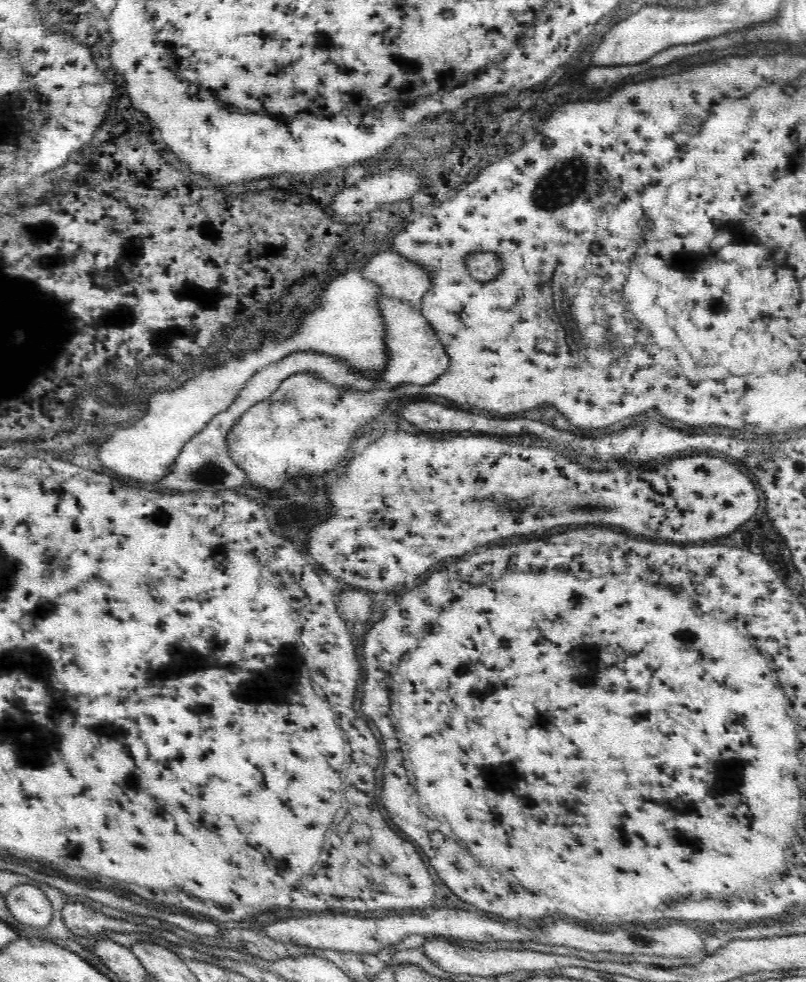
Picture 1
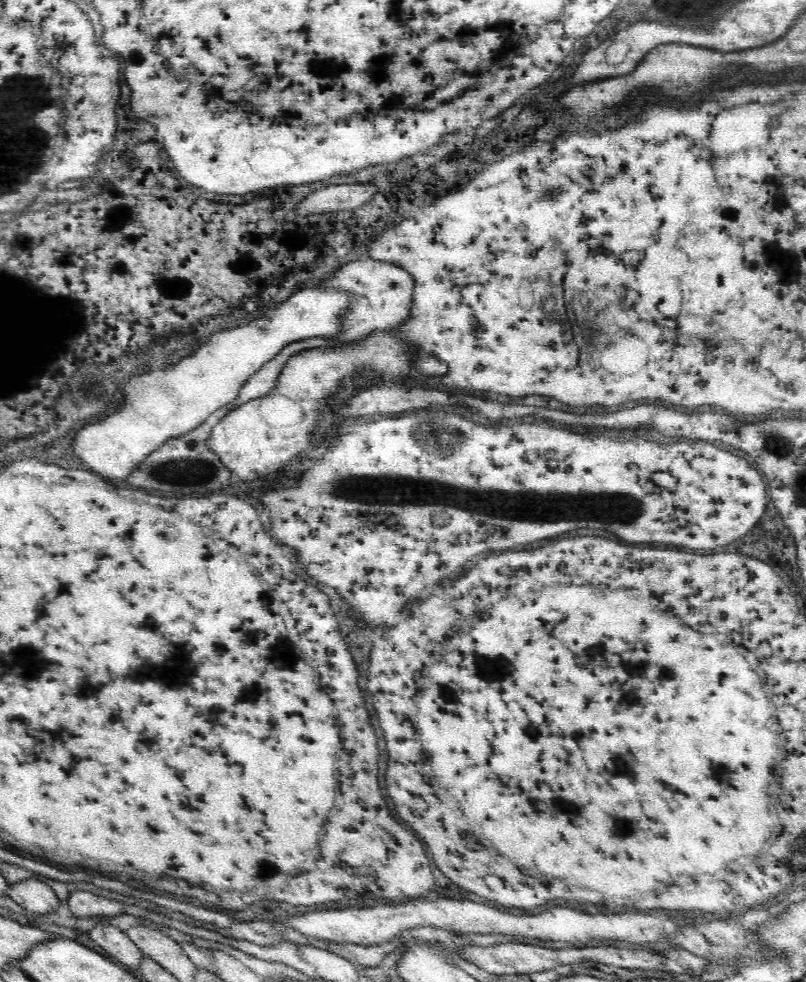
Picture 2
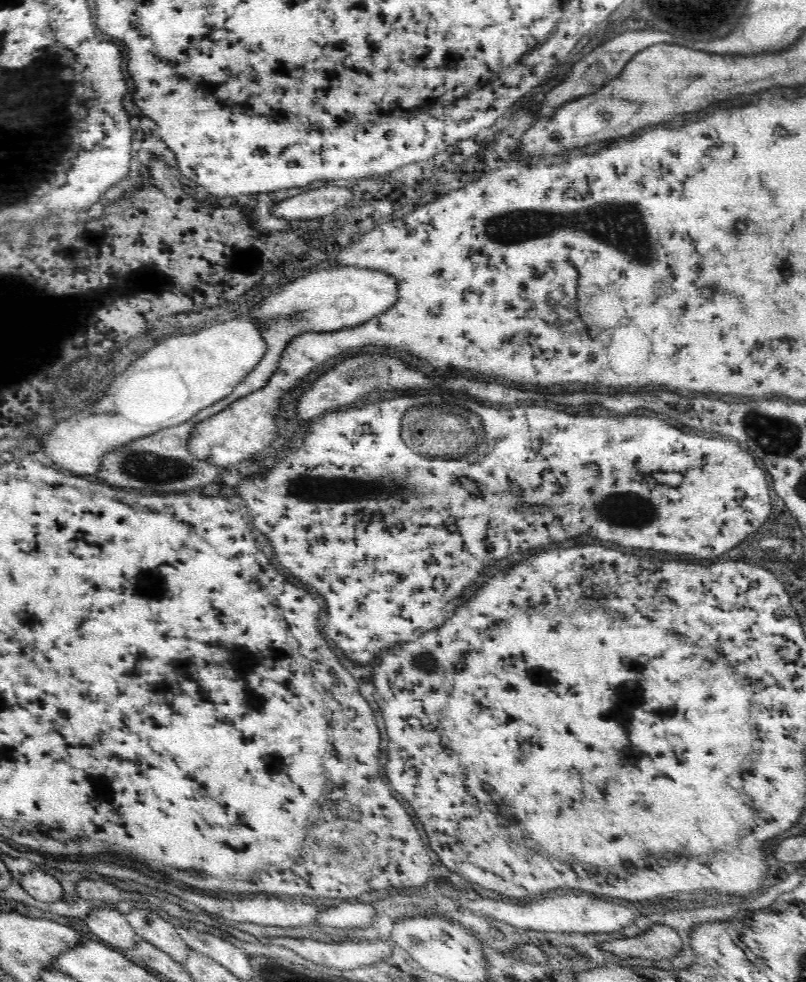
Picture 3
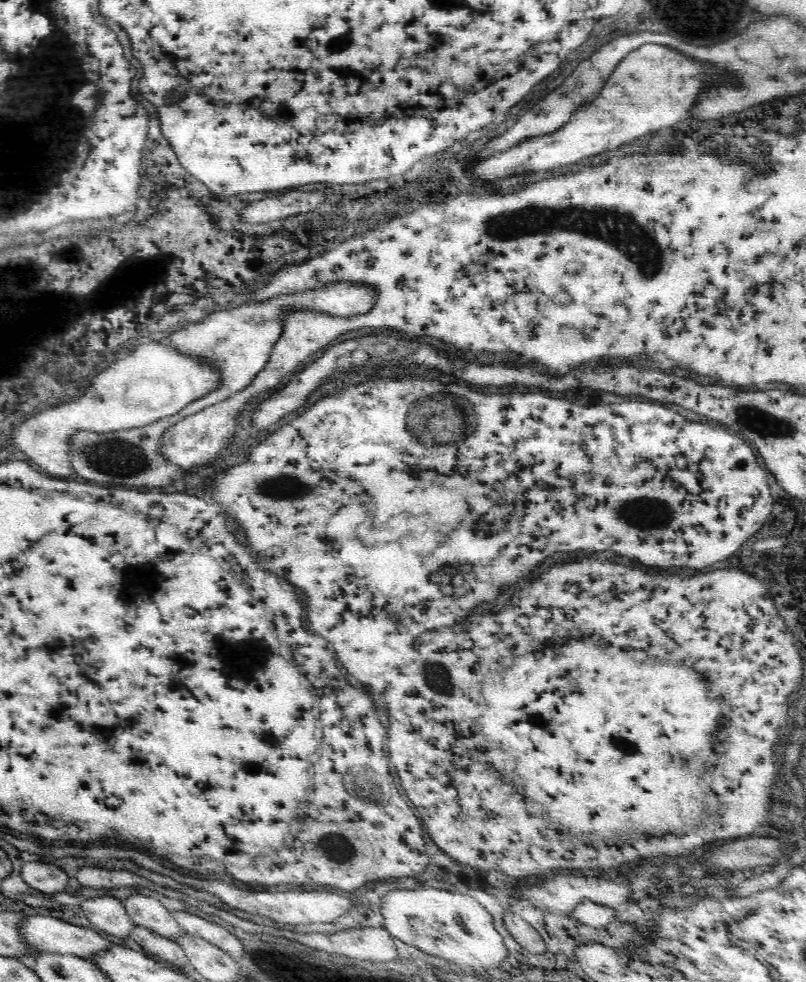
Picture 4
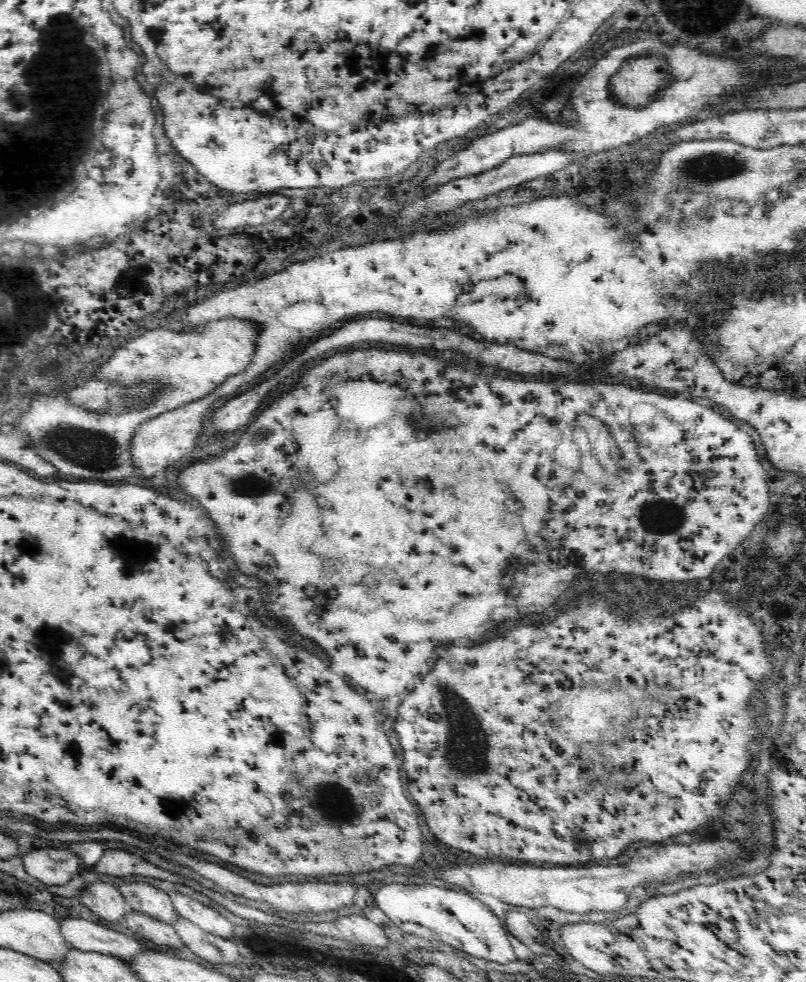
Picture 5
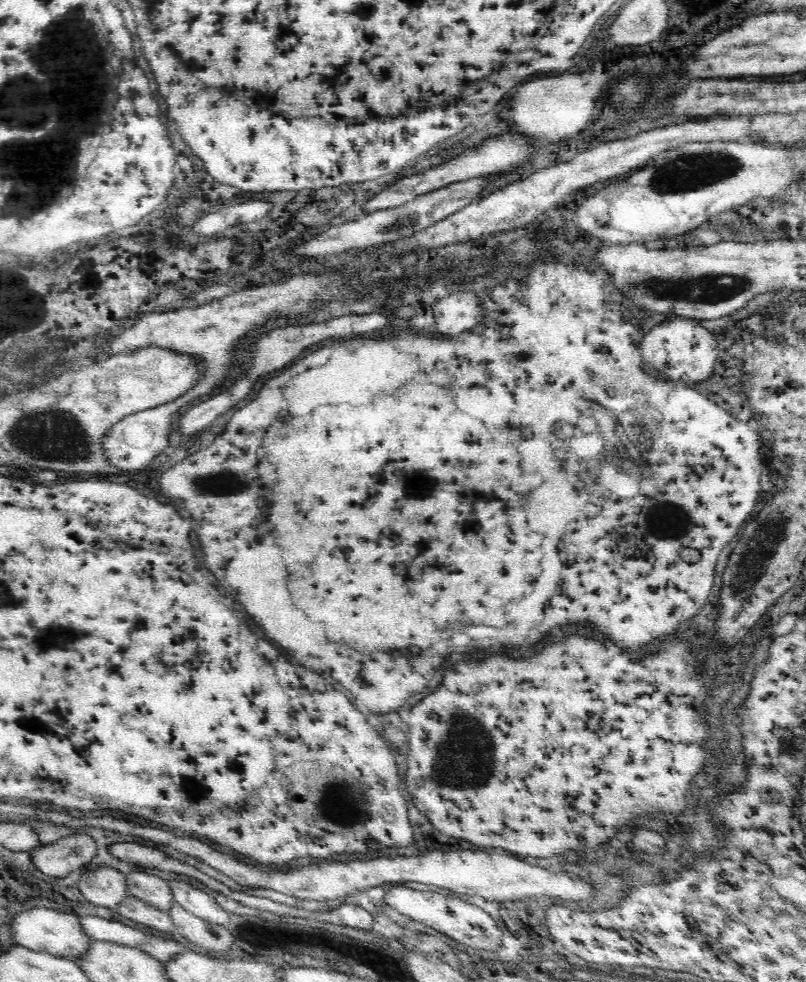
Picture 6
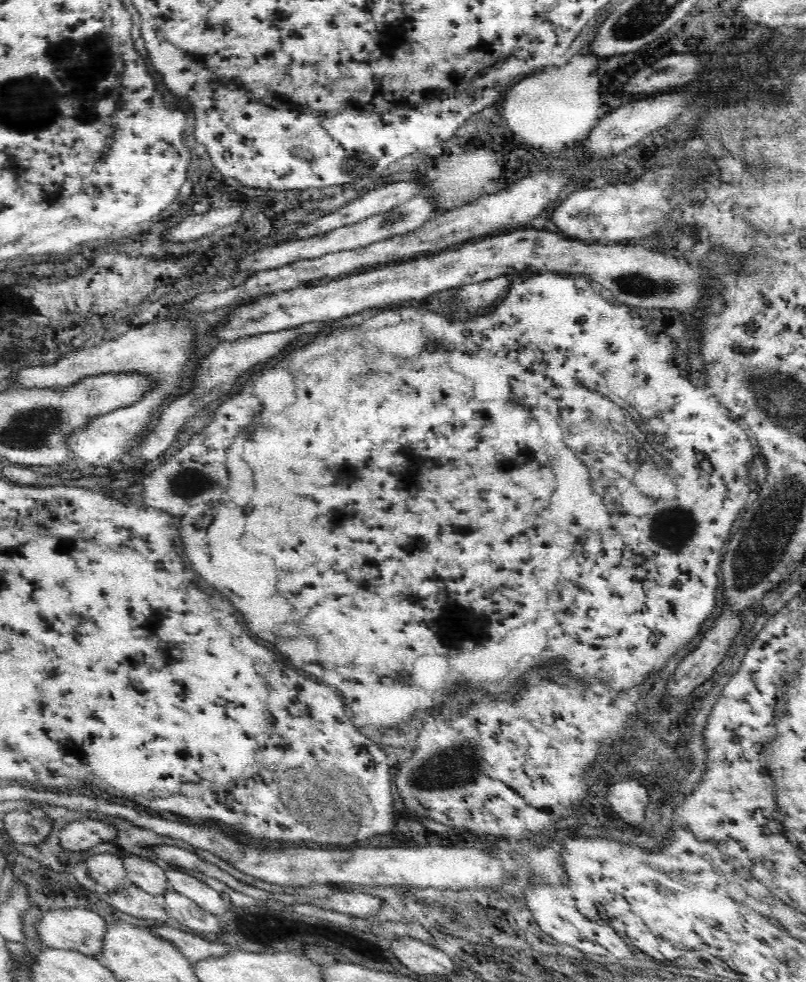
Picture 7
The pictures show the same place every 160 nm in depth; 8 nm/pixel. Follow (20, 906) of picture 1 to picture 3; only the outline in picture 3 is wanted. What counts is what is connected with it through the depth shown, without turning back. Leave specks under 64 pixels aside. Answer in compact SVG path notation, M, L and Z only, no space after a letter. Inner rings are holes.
M36 869L22 877L21 888L32 898L48 905L60 902L63 896L60 882L54 876Z

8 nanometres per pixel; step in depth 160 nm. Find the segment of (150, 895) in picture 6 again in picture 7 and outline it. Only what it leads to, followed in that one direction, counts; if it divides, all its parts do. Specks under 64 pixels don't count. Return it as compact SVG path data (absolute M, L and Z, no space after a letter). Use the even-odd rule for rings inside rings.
M128 855L122 859L129 885L159 899L171 891L165 871L154 861L136 855Z

